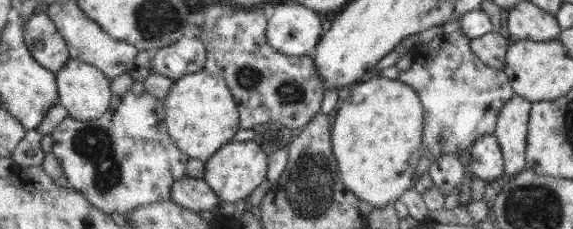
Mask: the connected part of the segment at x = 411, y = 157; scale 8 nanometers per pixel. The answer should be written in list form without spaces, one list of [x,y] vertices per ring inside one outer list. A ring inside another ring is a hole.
[[[375,75],[370,81],[356,83],[342,107],[336,111],[331,131],[331,146],[342,183],[362,201],[374,208],[386,207],[395,202],[406,190],[412,189],[423,138],[423,107],[412,87],[398,80]]]

